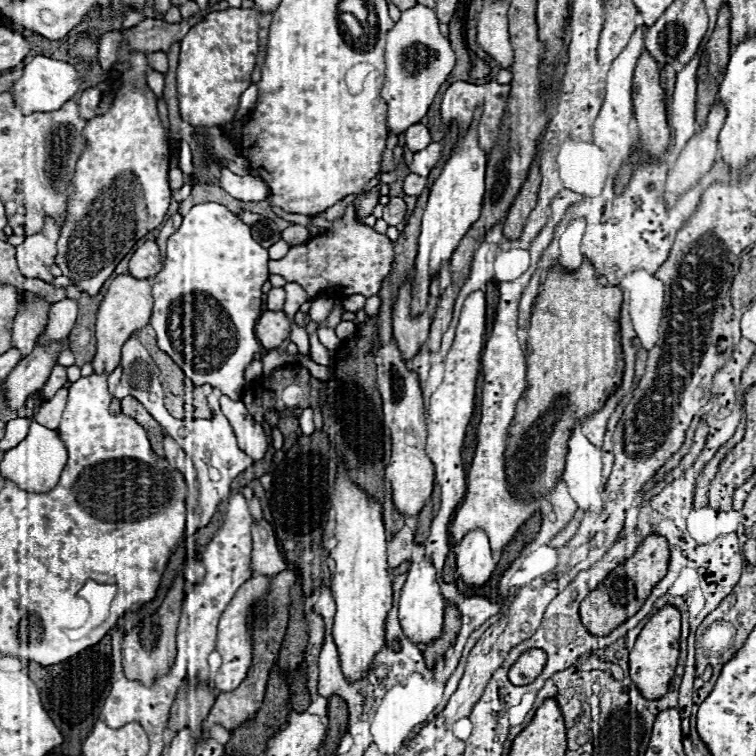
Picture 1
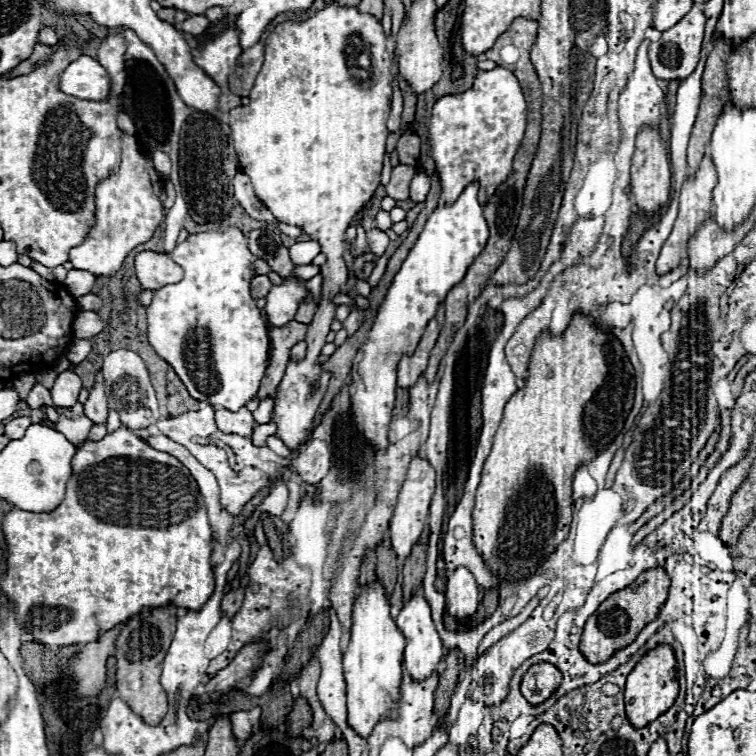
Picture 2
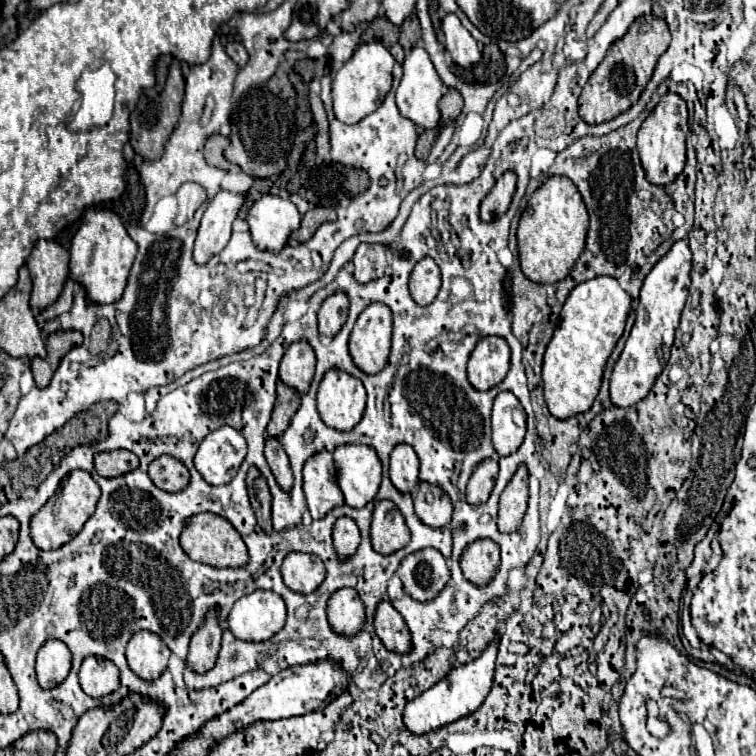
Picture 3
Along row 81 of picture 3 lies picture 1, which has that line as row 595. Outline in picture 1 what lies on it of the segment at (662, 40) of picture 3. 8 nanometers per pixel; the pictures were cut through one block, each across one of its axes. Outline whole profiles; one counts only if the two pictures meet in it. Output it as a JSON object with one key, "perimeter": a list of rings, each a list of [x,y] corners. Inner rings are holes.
{"perimeter":[[[648,536],[636,550],[636,554],[630,560],[626,560],[622,566],[618,566],[614,574],[610,574],[580,604],[580,618],[586,630],[594,636],[608,636],[614,628],[618,628],[630,616],[634,616],[650,596],[652,588],[666,576],[668,560],[670,560],[668,542],[662,536]]]}

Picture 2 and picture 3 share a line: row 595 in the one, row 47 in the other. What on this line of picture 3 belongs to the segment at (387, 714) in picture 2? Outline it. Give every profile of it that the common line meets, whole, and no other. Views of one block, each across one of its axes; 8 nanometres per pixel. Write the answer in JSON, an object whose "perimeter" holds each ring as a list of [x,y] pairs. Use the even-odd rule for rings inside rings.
{"perimeter":[[[380,42],[360,44],[354,56],[336,72],[332,80],[332,100],[336,118],[344,124],[356,124],[374,110],[378,110],[392,86],[392,66],[394,58],[386,46],[382,46]]]}

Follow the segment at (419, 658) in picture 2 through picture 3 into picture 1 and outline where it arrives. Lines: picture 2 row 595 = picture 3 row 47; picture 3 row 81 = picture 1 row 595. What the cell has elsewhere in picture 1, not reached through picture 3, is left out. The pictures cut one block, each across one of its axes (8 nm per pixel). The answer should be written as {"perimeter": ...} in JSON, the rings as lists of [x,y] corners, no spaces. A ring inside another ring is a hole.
{"perimeter":[[[424,558],[422,562],[414,562],[408,570],[408,580],[404,582],[402,596],[400,596],[400,624],[404,634],[414,644],[430,644],[442,636],[442,614],[444,614],[444,598],[440,594],[440,586],[436,582],[436,570],[432,568],[430,560]]]}

